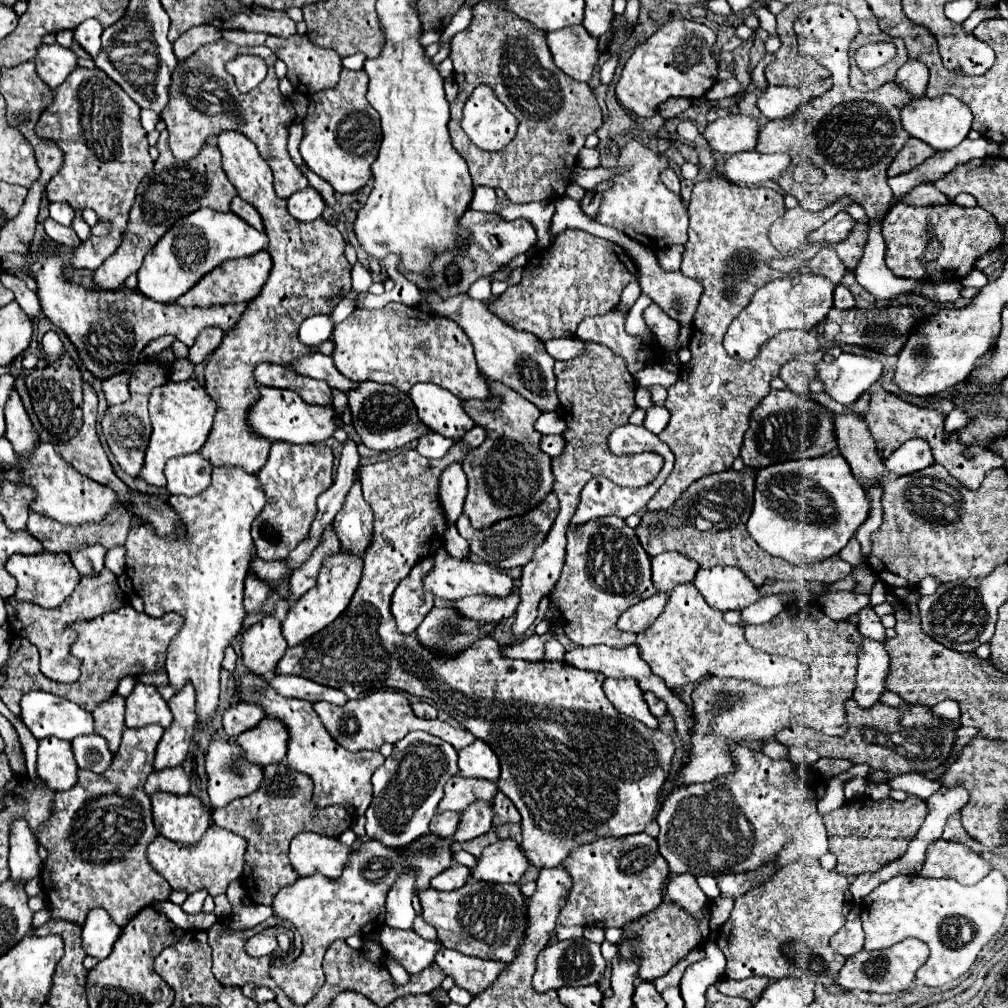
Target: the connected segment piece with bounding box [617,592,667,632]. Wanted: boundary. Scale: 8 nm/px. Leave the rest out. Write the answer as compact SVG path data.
M659 592L657 596L647 598L647 600L643 600L643 602L635 604L633 608L629 608L629 610L619 618L617 626L619 626L621 630L625 630L625 632L643 632L643 630L647 630L647 628L655 622L655 618L661 614L665 602L667 602L665 592Z

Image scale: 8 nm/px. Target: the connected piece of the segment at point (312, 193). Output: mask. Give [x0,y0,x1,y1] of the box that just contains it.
[289,186,325,222]

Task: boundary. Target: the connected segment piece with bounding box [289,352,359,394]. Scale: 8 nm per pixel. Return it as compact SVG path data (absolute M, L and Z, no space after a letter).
M313 352L309 356L303 356L299 358L293 366L289 366L291 370L295 370L297 374L303 374L303 376L311 376L311 378L317 378L317 380L325 380L331 388L337 388L341 392L351 392L353 388L357 388L359 384L353 382L353 380L347 380L345 376L339 374L339 370L331 364L331 358L329 356L323 356L321 352Z

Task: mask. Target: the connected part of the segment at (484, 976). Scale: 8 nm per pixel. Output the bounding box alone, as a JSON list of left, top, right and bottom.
[435,948,507,996]

